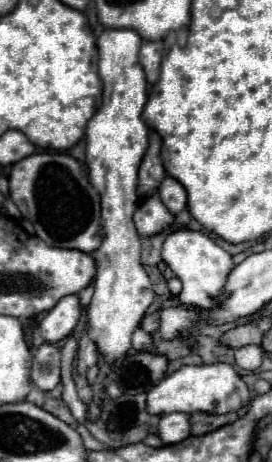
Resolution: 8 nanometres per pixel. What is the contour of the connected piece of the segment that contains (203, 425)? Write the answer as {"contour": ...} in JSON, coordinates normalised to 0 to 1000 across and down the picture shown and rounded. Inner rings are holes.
{"contour":[[[743,892],[706,896],[706,900],[699,900],[706,939],[713,939],[713,944],[735,944],[735,939],[787,935],[787,931],[801,931],[801,926],[816,926],[816,922],[831,922],[831,918],[846,918],[846,913],[860,913],[868,905],[875,905],[868,892],[816,896],[816,900],[801,900],[801,896],[743,896]]]}

